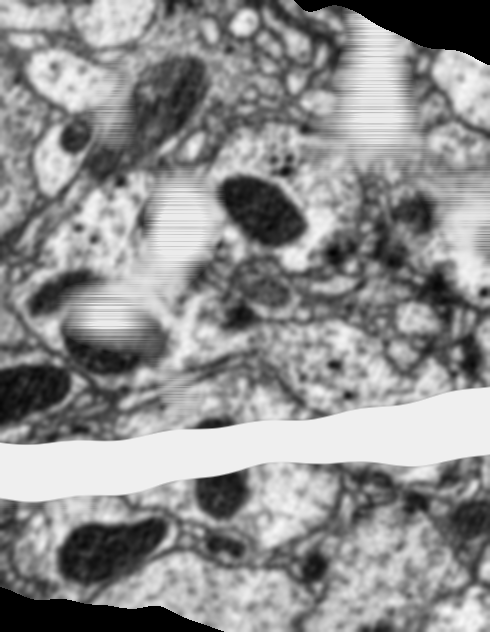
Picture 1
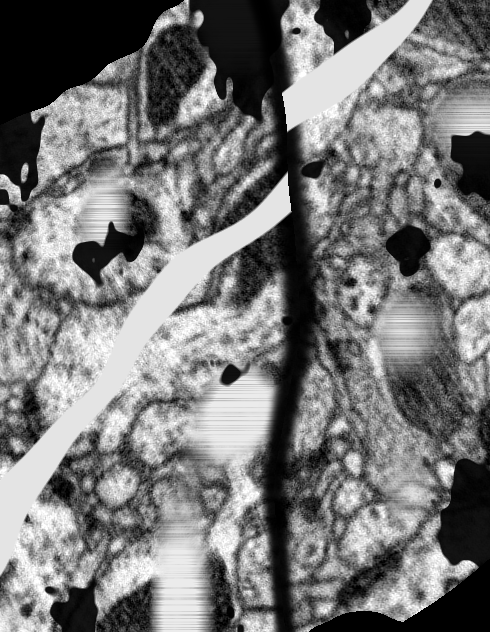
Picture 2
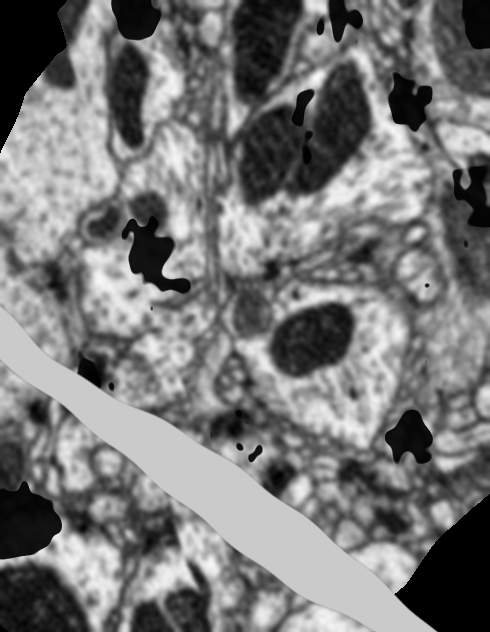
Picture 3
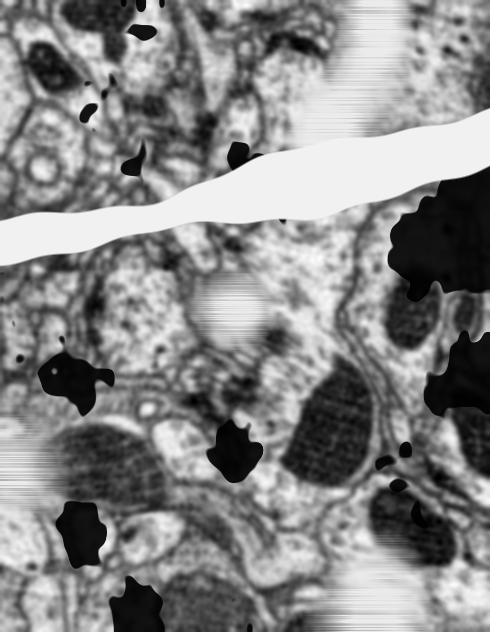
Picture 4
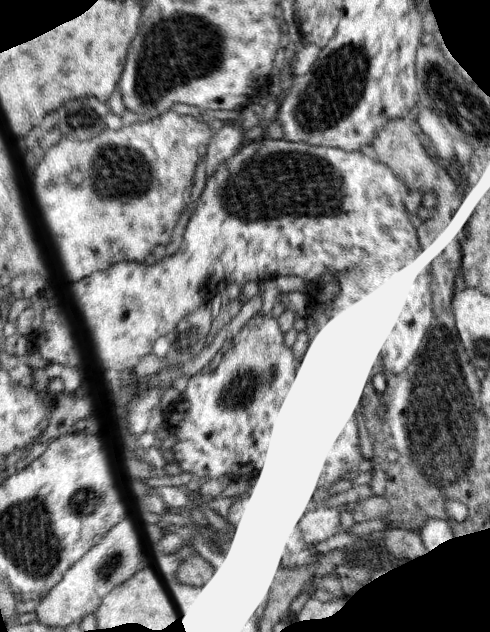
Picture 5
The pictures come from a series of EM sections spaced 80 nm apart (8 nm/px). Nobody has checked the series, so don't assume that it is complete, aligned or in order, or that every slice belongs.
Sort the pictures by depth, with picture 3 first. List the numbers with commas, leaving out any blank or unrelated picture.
3, 1, 5, 4, 2

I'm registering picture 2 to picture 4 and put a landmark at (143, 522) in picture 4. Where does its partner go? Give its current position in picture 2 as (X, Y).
(451, 273)

